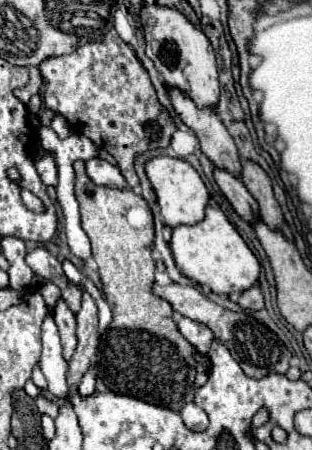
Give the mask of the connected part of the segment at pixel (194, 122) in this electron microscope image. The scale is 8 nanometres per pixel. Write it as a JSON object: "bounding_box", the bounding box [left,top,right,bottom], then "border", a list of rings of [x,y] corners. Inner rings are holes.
{"bounding_box":[167,89,241,177],"border":[[[167,89],[167,97],[171,99],[171,105],[175,113],[181,117],[181,121],[195,131],[203,153],[213,161],[215,167],[225,169],[239,177],[241,163],[239,163],[239,151],[227,133],[225,125],[217,117],[213,109],[199,109],[191,97],[183,97],[179,89]],[[229,143],[229,153],[227,153]]]}

